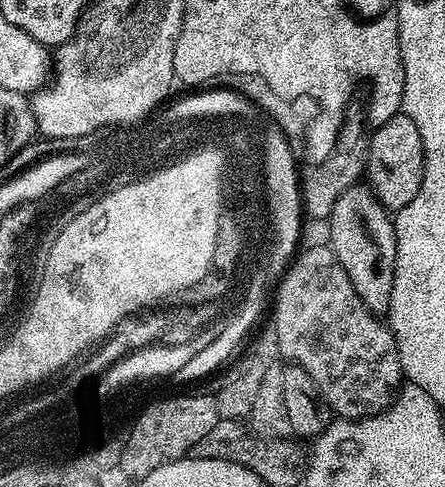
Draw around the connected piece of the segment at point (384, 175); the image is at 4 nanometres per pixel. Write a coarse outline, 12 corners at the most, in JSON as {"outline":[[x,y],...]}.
{"outline":[[412,117],[373,128],[364,175],[394,213],[420,193],[424,149]]}

